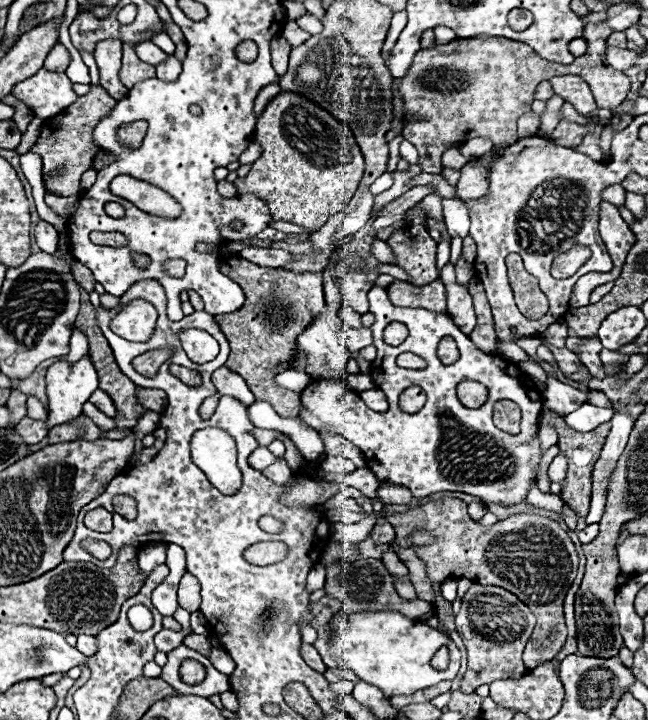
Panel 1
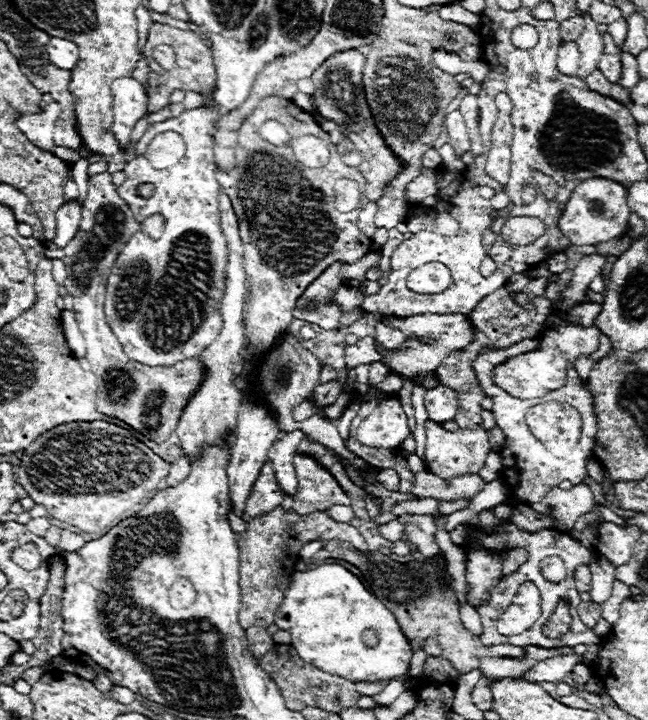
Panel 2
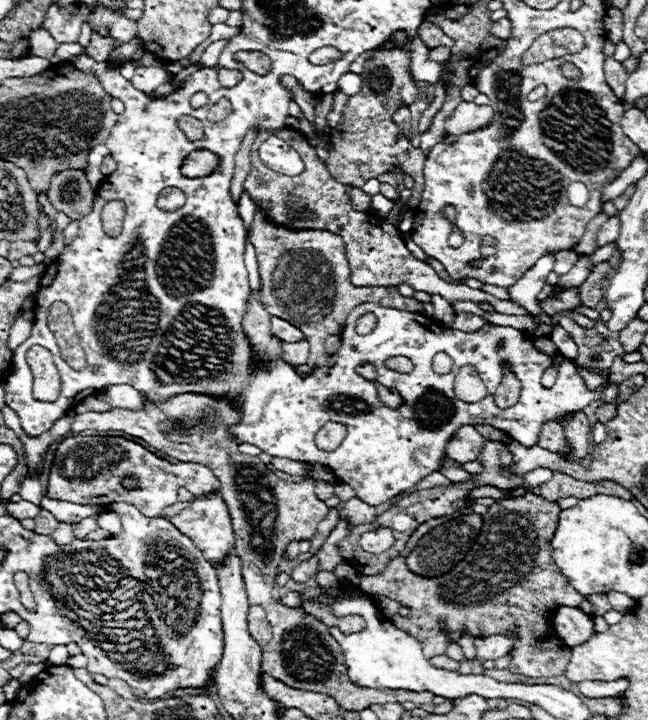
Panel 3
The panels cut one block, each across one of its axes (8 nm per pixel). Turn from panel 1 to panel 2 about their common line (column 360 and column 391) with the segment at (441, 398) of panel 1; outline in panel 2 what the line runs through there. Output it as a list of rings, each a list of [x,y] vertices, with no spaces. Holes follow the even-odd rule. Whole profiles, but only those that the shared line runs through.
[[[388,400],[379,404],[366,421],[360,424],[356,440],[370,448],[400,448],[400,444],[408,438],[411,431],[407,418],[402,418],[400,402]]]

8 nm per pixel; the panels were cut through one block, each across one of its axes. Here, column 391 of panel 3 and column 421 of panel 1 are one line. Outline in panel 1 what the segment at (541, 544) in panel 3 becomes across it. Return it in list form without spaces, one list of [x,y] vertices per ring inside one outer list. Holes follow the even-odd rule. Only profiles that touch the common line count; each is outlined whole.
[[[412,548],[400,550],[398,556],[400,556],[400,560],[402,560],[402,562],[408,566],[408,570],[410,570],[410,580],[412,580],[412,584],[414,584],[414,588],[416,588],[418,598],[428,600],[428,602],[434,602],[434,588],[432,588],[432,584],[430,584],[430,580],[428,580],[428,576],[426,576],[424,562],[416,558],[416,554],[414,554]]]

